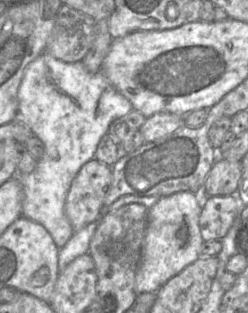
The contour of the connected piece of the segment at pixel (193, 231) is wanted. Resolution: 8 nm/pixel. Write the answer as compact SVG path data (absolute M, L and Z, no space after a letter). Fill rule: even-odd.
M188 191L161 197L149 208L141 262L135 277L136 295L145 292L157 293L163 284L201 257L204 240L199 219L202 208L195 193Z

